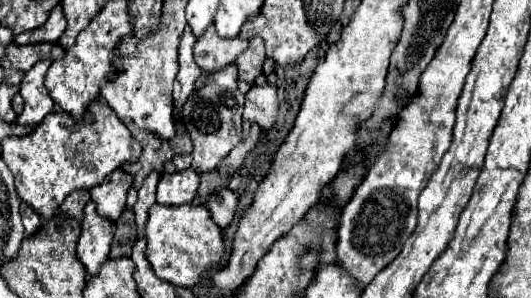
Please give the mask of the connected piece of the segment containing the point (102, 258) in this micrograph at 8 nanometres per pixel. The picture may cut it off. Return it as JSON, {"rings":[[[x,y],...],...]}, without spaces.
{"rings":[[[89,201],[85,207],[81,237],[77,243],[77,257],[85,265],[85,271],[89,275],[97,275],[101,265],[107,261],[113,233],[115,233],[115,223],[99,217],[95,211],[95,203]]]}

